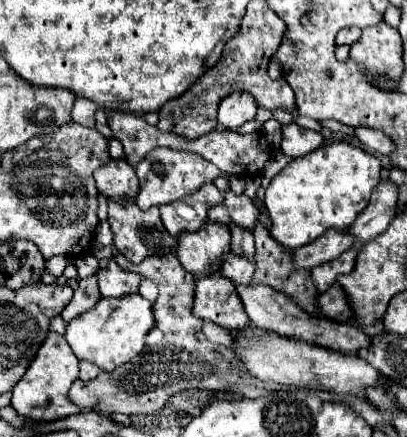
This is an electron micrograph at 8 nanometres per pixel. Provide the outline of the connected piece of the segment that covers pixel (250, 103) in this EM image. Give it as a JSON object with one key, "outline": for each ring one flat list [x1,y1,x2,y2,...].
{"outline":[[232,92,218,108,218,122,226,128,238,128,256,116,258,104,250,92]]}

